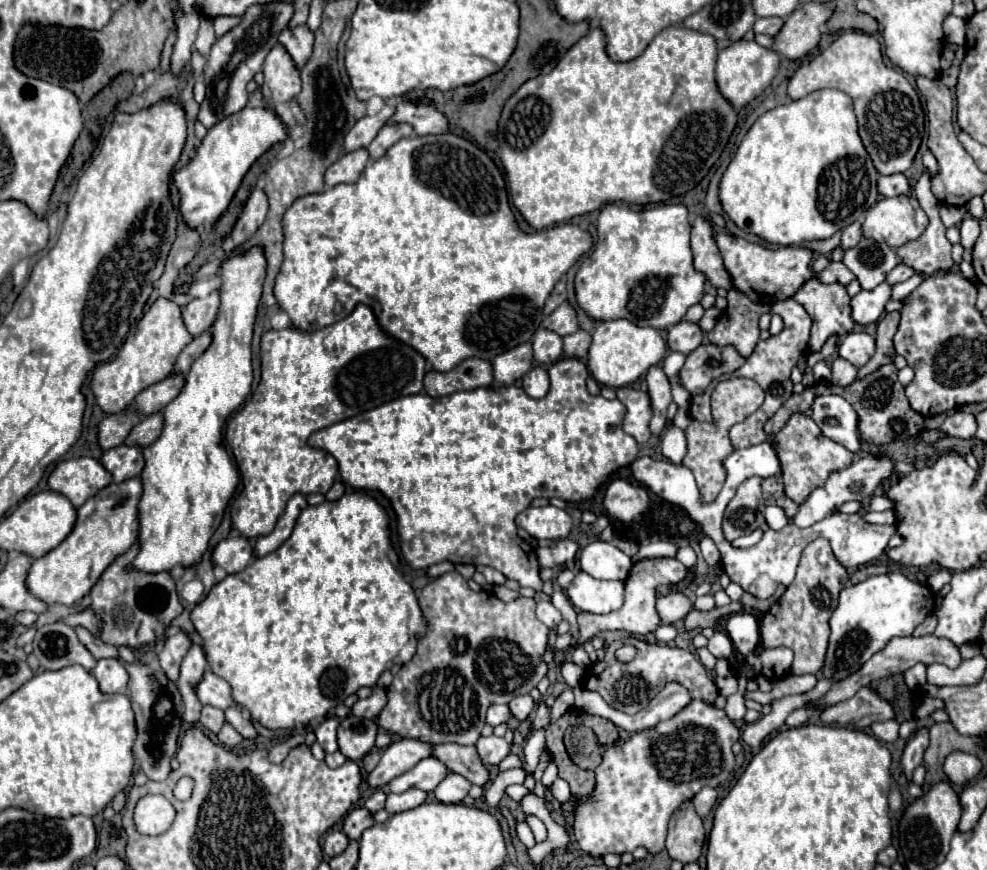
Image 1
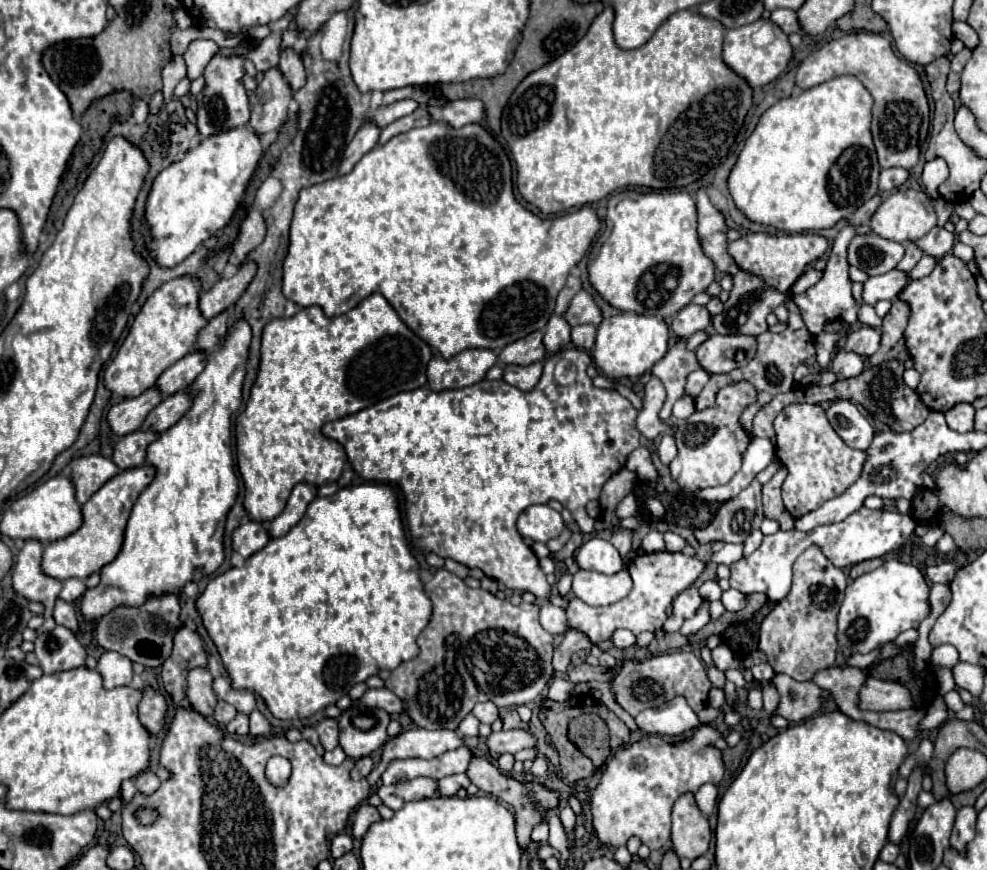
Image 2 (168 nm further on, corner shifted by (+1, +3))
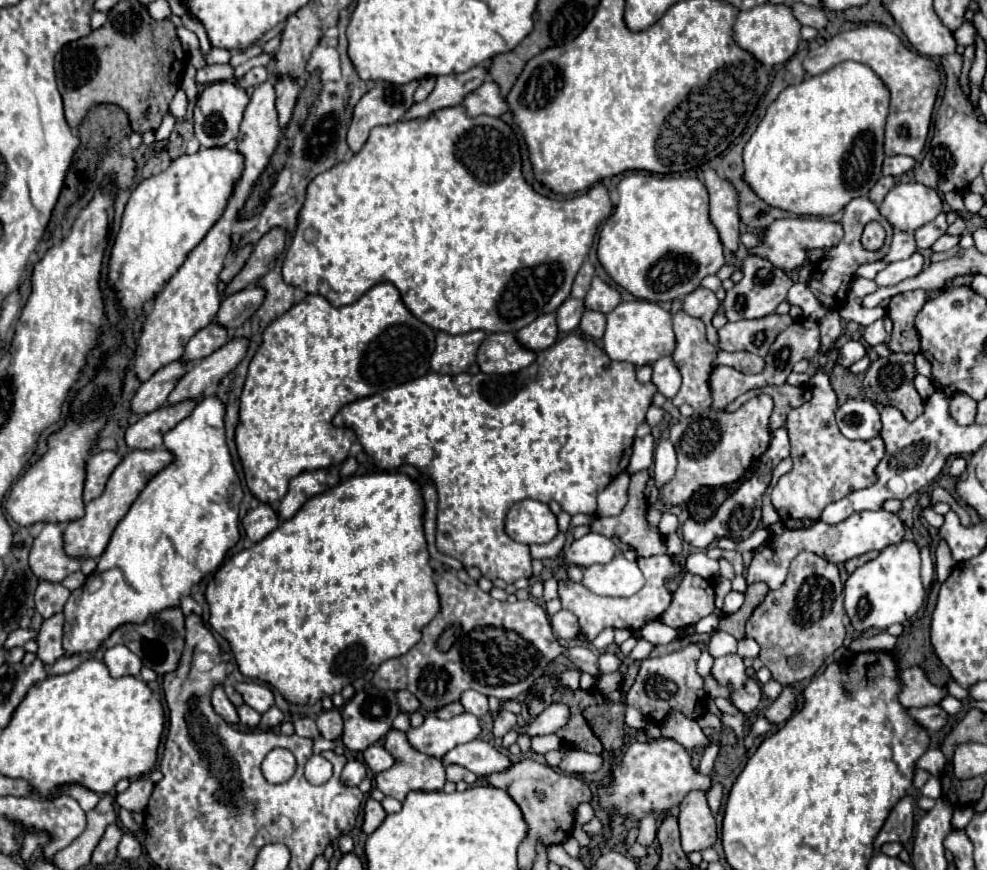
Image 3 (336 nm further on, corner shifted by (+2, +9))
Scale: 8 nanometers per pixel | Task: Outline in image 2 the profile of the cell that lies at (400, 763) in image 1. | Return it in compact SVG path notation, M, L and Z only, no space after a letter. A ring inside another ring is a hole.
M408 729L396 735L394 739L386 741L382 747L380 763L372 769L372 773L366 777L370 785L376 785L386 771L386 767L394 759L408 759L408 757L422 757L432 759L442 755L444 751L458 749L462 745L462 739L448 729L440 731L428 731L428 729Z

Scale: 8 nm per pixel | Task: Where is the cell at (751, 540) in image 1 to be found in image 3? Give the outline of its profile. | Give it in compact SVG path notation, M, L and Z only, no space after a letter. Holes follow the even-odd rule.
M653 555L653 557L641 557L637 561L639 569L645 575L645 585L639 593L633 597L599 597L591 593L585 585L575 583L575 581L559 581L559 599L563 609L573 611L579 617L581 623L581 635L585 641L593 641L605 627L615 627L615 629L641 629L649 621L659 619L659 615L669 607L671 603L671 593L669 593L669 583L677 579L679 567L669 555Z

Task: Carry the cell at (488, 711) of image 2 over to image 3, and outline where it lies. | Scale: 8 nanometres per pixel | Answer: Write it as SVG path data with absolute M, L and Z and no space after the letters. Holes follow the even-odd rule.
M469 689L469 691L463 691L461 697L459 697L459 703L463 705L465 711L477 715L477 717L483 717L487 711L489 711L489 705L487 705L487 697Z

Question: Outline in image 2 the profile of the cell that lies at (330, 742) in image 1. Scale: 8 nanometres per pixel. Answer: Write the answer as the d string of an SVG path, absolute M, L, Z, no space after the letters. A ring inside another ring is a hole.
M324 717L318 727L316 727L318 735L320 735L320 743L326 751L338 747L338 721L336 719L330 719L330 717Z

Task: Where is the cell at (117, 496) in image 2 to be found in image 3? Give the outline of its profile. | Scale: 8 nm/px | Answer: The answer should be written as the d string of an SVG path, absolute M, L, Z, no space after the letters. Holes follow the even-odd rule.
M133 449L113 471L113 475L107 481L107 487L103 491L103 495L99 499L93 499L91 503L85 505L85 515L77 521L71 521L65 529L65 547L69 555L87 555L87 557L99 557L107 543L109 537L113 533L113 529L117 527L117 523L125 517L125 513L129 511L129 507L133 505L133 501L139 497L139 493L143 491L143 487L159 473L163 471L167 465L171 465L173 461L173 453L169 449L151 449L151 451L143 451L143 449Z

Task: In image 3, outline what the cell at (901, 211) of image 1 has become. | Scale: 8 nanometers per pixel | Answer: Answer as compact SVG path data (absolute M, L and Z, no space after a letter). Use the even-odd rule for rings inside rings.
M909 181L895 185L879 205L879 211L899 231L917 231L933 221L943 209L941 195L921 183Z

